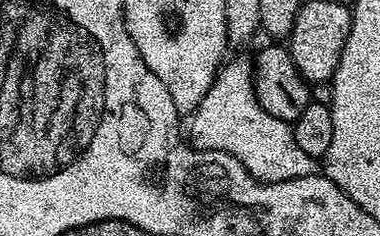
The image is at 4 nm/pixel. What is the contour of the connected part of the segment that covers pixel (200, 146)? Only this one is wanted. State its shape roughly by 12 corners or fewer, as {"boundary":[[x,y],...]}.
{"boundary":[[224,62],[190,145],[257,181],[316,176],[293,128],[255,98],[252,62]]}

